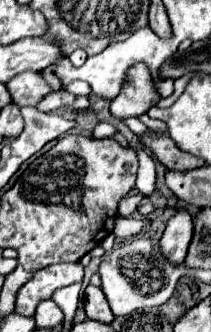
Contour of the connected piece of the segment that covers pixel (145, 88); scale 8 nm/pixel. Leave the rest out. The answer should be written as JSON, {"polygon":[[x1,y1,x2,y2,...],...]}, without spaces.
{"polygon":[[141,63,131,67,131,87,121,91,115,101,111,101,111,113,119,119,141,117,161,99,159,91,151,83,151,73]]}

